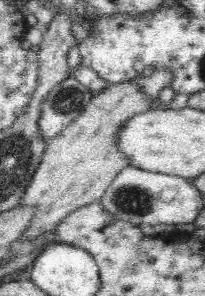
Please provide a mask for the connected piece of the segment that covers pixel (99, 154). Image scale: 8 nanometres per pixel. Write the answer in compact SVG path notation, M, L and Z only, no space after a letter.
M138 78L135 81L131 82L124 82L123 84L118 85L111 85L108 84L107 88L98 95L94 95L94 98L86 104L84 107L84 110L82 111L82 114L72 122L61 134L58 134L55 138L48 139L46 141L47 145L44 149L42 158L40 159L40 164L36 167L35 173L33 174L32 180L29 182L28 188L24 190L24 196L22 196L22 200L20 200L20 204L18 204L18 207L24 208L24 207L32 207L36 209L36 214L32 217L32 220L29 222L29 225L26 227L26 230L24 230L23 235L21 238L38 238L38 236L42 236L42 234L48 234L48 232L52 232L52 230L57 230L57 225L64 220L70 214L71 212L74 212L75 210L78 210L79 208L82 208L83 206L90 205L94 202L99 202L100 198L106 194L106 190L110 188L112 181L115 179L115 176L123 169L126 168L129 165L129 160L127 159L127 156L124 156L121 154L121 152L118 150L117 147L117 138L118 134L122 132L122 128L124 128L124 122L126 120L132 118L132 116L136 116L136 114L144 114L144 111L152 109L150 107L150 104L154 98L148 97L146 93L142 93L142 86L139 86L137 84L137 81L140 81L140 78Z

